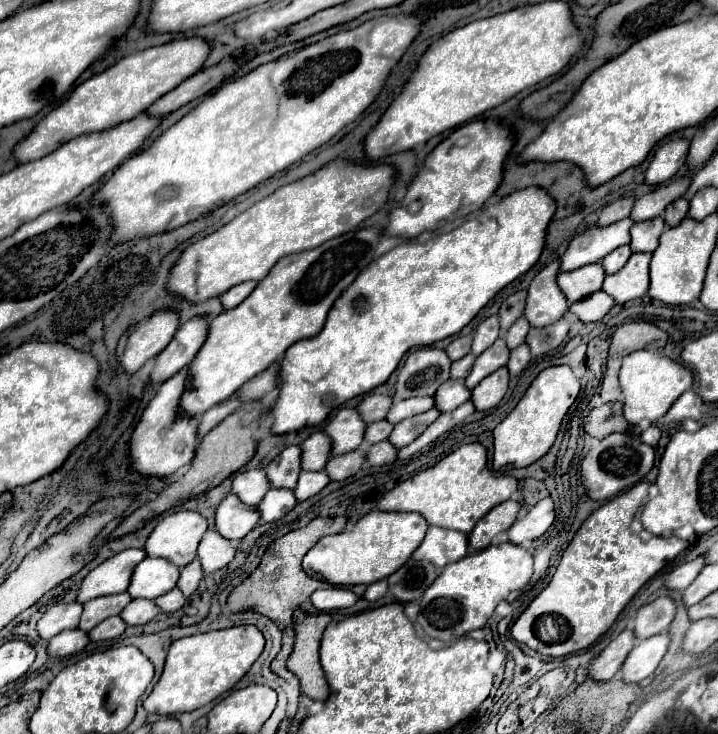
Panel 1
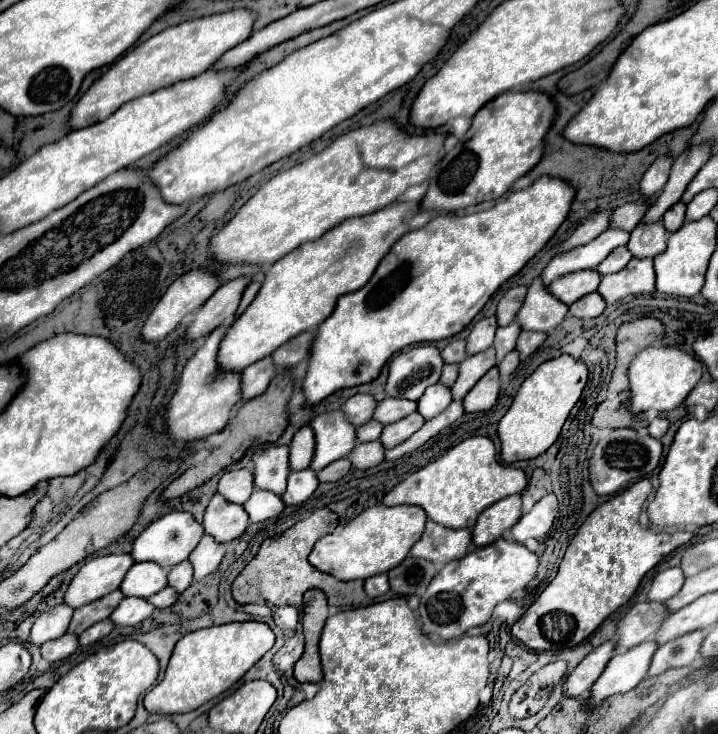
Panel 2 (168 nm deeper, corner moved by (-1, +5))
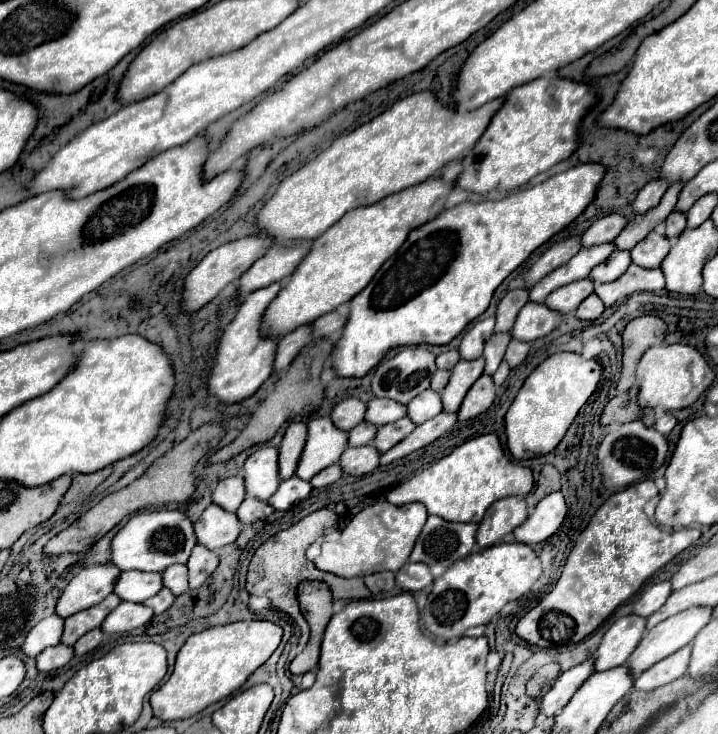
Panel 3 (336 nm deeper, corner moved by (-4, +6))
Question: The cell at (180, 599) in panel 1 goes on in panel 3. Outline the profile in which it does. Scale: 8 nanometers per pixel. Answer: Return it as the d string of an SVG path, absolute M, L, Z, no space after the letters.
M163 588L163 590L161 590L157 596L149 598L145 604L147 604L147 606L151 606L155 614L161 614L161 612L165 612L165 610L167 610L167 608L173 604L173 600L175 600L175 594L173 594L171 590Z

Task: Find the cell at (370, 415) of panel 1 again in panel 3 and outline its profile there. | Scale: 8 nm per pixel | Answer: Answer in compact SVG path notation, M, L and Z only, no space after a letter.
M345 398L341 400L333 412L331 412L331 418L335 422L335 426L339 426L341 430L351 430L355 428L357 424L361 424L365 420L365 410L367 410L367 404L359 398Z

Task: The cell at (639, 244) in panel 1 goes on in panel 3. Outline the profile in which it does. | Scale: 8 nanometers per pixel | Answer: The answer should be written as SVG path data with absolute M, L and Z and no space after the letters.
M651 232L647 234L647 238L643 238L631 248L631 258L635 264L643 268L659 268L669 250L671 250L669 238L659 232Z

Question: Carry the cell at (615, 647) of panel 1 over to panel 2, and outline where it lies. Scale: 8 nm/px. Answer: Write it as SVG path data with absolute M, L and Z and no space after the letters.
M606 641L598 649L594 649L588 657L584 657L582 663L564 681L564 695L582 697L594 685L594 681L600 677L600 673L604 671L604 667L612 659L612 655L614 655L614 641Z

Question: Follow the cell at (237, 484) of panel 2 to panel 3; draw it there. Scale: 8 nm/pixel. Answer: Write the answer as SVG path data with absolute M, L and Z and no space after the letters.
M231 476L231 478L221 480L213 492L213 502L229 512L235 512L243 500L245 500L243 476Z

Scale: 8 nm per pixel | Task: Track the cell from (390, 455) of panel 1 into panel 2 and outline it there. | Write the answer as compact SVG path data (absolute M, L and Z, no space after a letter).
M370 441L370 443L356 443L352 453L348 455L350 463L354 469L370 469L382 463L384 459L384 447L380 441Z

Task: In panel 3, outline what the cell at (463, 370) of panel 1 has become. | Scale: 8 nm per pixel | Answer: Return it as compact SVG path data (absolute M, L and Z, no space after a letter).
M437 370L437 372L435 372L435 378L431 380L431 388L433 388L435 392L441 392L441 390L447 386L449 378L451 378L451 370Z

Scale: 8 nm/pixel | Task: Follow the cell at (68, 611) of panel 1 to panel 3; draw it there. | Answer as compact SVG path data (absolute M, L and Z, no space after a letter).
M51 614L47 618L43 618L37 626L31 628L31 632L27 634L25 642L23 642L23 652L27 656L37 656L41 650L45 650L47 646L57 646L61 642L61 634L63 634L63 624L65 620L59 618L57 614Z

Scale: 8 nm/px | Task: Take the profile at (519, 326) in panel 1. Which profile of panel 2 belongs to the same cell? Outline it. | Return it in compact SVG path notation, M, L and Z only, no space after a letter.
M514 321L508 327L500 327L494 337L494 349L496 349L496 365L516 347L516 339L520 335L520 325Z

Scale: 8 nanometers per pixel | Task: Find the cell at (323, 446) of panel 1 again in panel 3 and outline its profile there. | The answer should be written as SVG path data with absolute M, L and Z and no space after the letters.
M291 422L285 432L285 438L279 446L279 476L281 476L281 480L295 476L305 442L307 442L307 424Z

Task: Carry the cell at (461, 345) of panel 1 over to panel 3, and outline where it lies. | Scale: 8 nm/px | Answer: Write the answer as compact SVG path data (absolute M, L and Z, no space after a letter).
M447 350L447 352L443 352L443 354L439 354L439 356L437 356L437 368L451 370L459 360L461 360L459 350Z

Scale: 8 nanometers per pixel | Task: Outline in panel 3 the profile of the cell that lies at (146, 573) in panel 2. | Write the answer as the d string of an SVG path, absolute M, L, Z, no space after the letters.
M129 570L129 572L121 572L115 586L115 594L119 594L121 600L145 602L147 598L155 596L161 588L163 588L163 582L159 572Z

